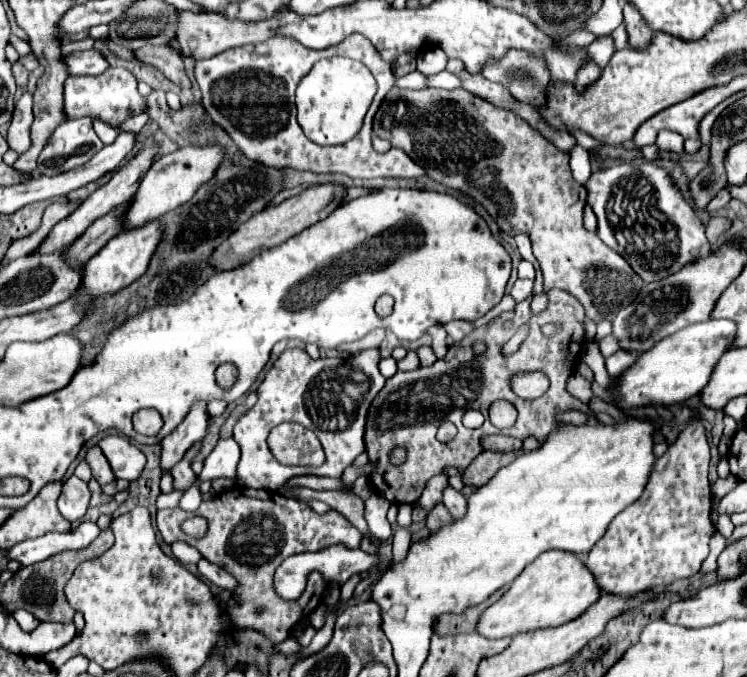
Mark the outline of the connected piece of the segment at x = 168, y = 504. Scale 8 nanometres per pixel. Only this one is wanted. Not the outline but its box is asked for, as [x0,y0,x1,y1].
[157,490,185,508]

